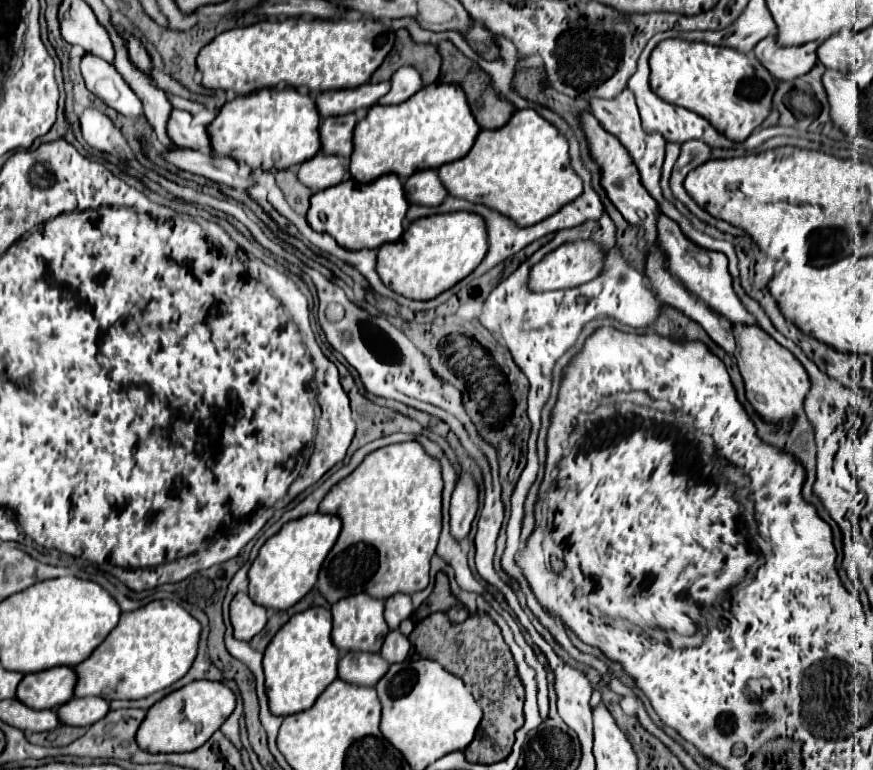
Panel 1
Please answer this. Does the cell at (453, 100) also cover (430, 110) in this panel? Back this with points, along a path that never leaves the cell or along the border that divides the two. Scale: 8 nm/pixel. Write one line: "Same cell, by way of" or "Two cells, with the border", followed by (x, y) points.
Same cell, by way of (453, 103)

